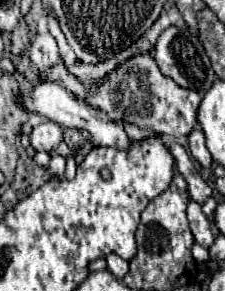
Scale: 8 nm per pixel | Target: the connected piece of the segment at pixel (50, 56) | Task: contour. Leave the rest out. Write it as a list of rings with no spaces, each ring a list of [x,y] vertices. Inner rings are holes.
[[[38,33],[32,41],[32,47],[28,49],[30,63],[40,71],[46,73],[58,63],[58,45],[56,39],[50,33]]]

